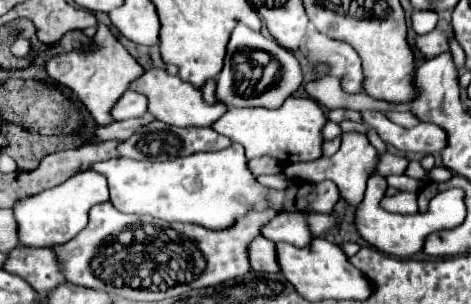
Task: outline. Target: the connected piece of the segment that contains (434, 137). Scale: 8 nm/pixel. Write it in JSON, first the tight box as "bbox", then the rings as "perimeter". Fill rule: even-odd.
{"bbox":[360,111,446,155],"perimeter":[[[362,111],[360,115],[368,127],[374,127],[378,131],[380,139],[386,145],[392,145],[398,151],[426,155],[438,153],[446,147],[446,131],[434,123],[420,123],[418,127],[404,129],[378,111]]]}

